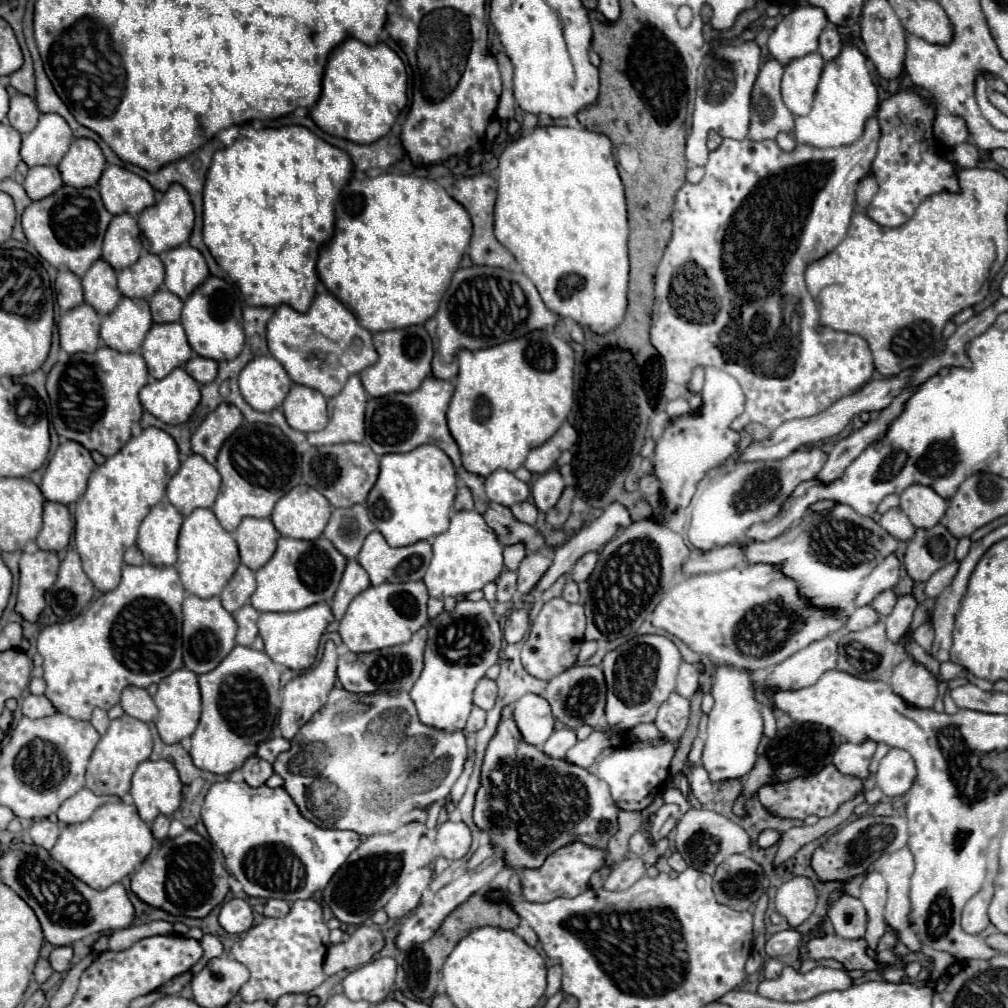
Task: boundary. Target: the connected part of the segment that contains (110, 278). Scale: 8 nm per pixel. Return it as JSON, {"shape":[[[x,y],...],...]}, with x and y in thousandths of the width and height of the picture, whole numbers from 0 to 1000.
{"shape":[[[97,258],[81,274],[81,286],[85,300],[99,312],[111,310],[117,298],[121,296],[115,284],[115,270],[103,258]]]}

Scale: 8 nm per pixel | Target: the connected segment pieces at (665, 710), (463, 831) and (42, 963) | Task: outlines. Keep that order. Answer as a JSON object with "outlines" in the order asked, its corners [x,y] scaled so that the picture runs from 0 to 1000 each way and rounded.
{"outlines":[[[[667,687],[665,692],[653,702],[653,710],[649,718],[659,730],[663,730],[665,736],[671,736],[681,724],[683,710],[685,710],[685,694]]],[[[442,813],[435,819],[433,839],[440,851],[452,853],[462,849],[462,845],[466,843],[466,835],[468,835],[468,829],[460,815]]],[[[40,950],[38,956],[36,956],[36,962],[34,962],[34,970],[36,970],[38,976],[42,976],[42,974],[46,974],[46,972],[50,970],[52,964],[54,964],[54,962],[50,960],[50,954],[44,952],[44,950]]]]}

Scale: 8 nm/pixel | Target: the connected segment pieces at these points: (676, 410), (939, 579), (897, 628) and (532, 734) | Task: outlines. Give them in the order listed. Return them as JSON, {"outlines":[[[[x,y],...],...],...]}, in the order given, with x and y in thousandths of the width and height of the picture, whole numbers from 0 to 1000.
{"outlines":[[[[669,397],[669,399],[665,399],[665,401],[661,403],[661,409],[663,409],[665,415],[671,415],[671,413],[683,411],[683,409],[685,409],[685,403],[683,403],[681,397]]],[[[944,558],[944,560],[933,563],[933,565],[919,577],[917,589],[919,589],[921,593],[929,593],[929,591],[942,579],[942,575],[946,573],[946,567],[950,567],[950,558]]],[[[901,589],[901,591],[895,591],[891,593],[885,609],[881,609],[877,613],[877,619],[879,619],[879,629],[881,633],[889,639],[897,629],[899,625],[903,623],[903,617],[905,617],[905,609],[909,605],[909,595]]],[[[520,688],[510,696],[510,714],[520,734],[534,742],[546,732],[552,716],[546,696],[534,688]]]]}

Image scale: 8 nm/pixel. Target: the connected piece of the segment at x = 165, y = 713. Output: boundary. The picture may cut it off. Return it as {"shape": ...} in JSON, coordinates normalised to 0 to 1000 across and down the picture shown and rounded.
{"shape":[[[187,663],[173,665],[167,673],[157,679],[157,687],[153,688],[153,696],[157,700],[155,722],[159,732],[165,738],[175,738],[187,730],[190,730],[192,722],[198,714],[198,683],[196,683],[196,669],[188,667]]]}

